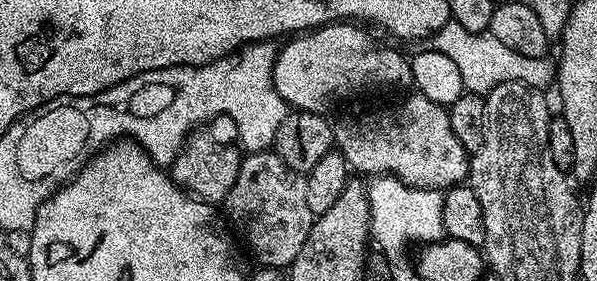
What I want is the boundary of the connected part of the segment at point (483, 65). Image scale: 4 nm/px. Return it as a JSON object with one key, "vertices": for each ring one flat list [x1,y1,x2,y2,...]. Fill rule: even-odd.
{"vertices":[[448,20,441,30,422,41,422,49,429,52,441,53,448,56,458,67,464,89,476,95,487,95,493,86,502,82,525,82,526,85,545,90,556,81,556,63,547,56,521,55,509,49,505,43,498,41,490,32,473,33,456,20]]}

